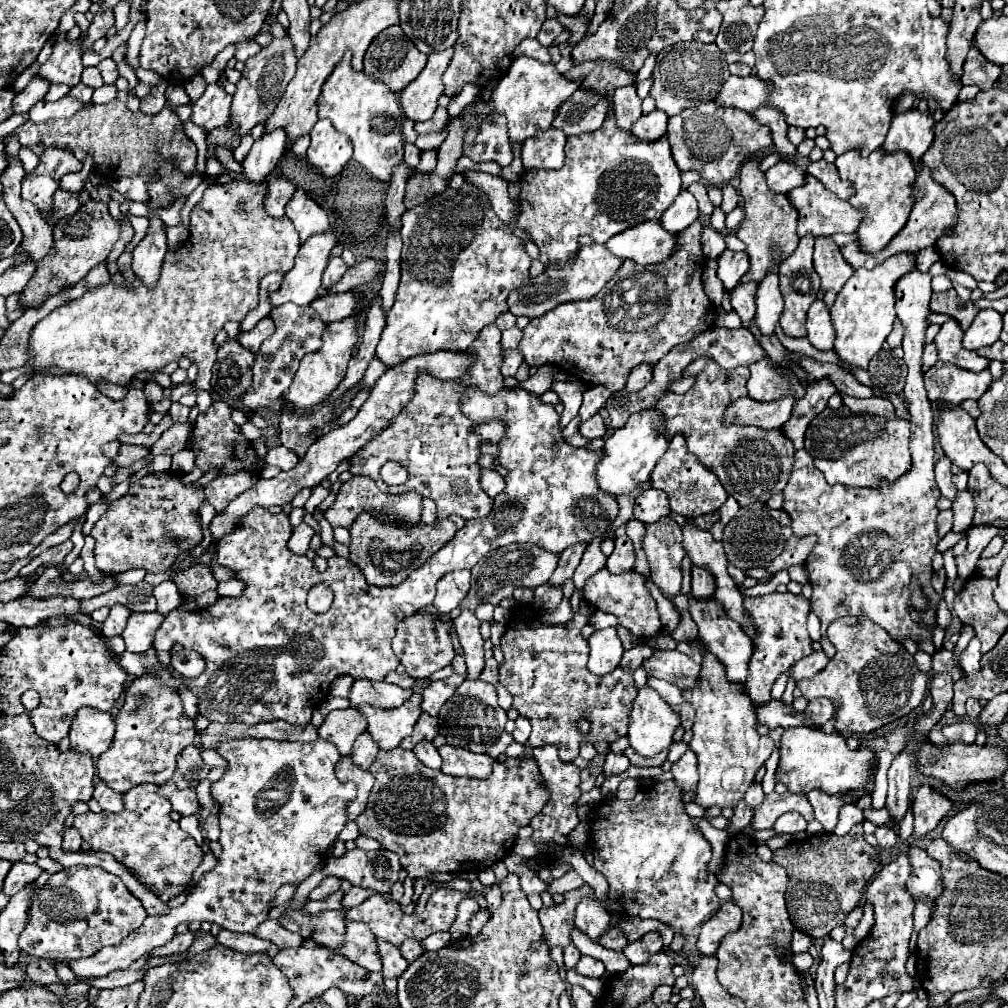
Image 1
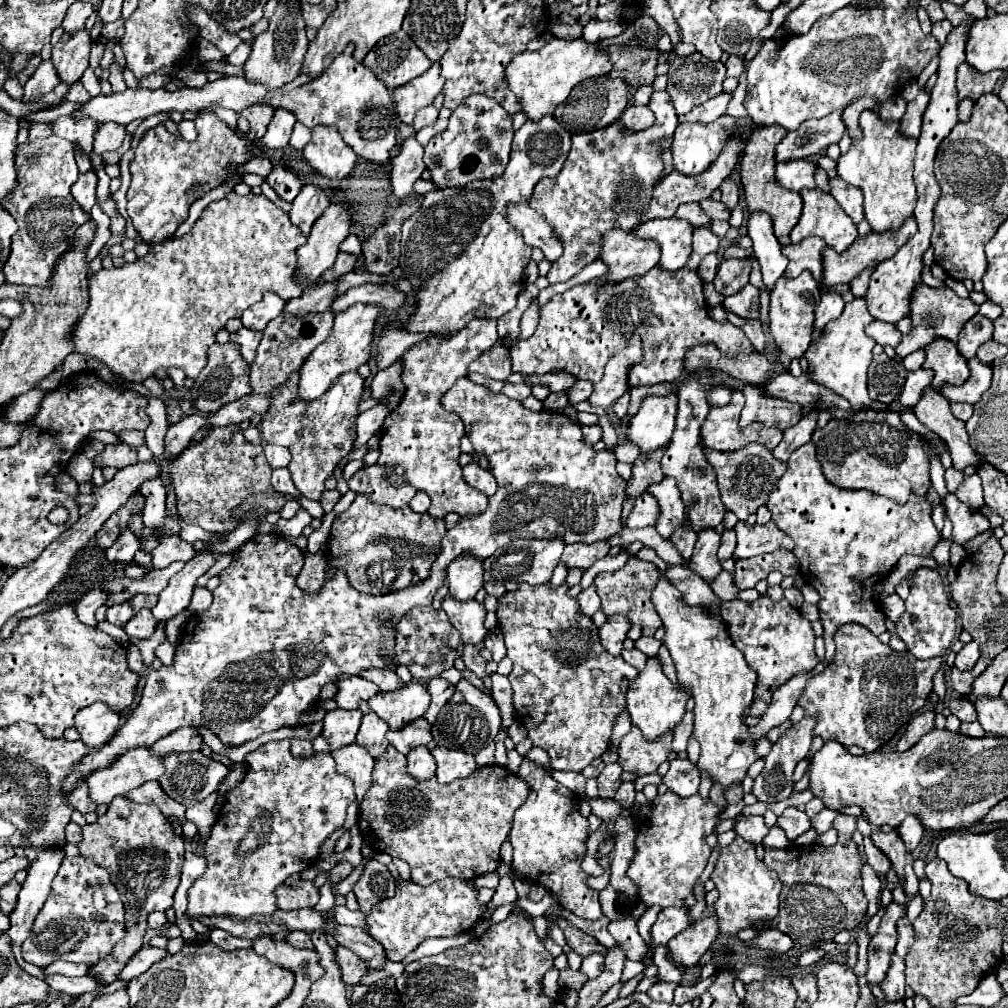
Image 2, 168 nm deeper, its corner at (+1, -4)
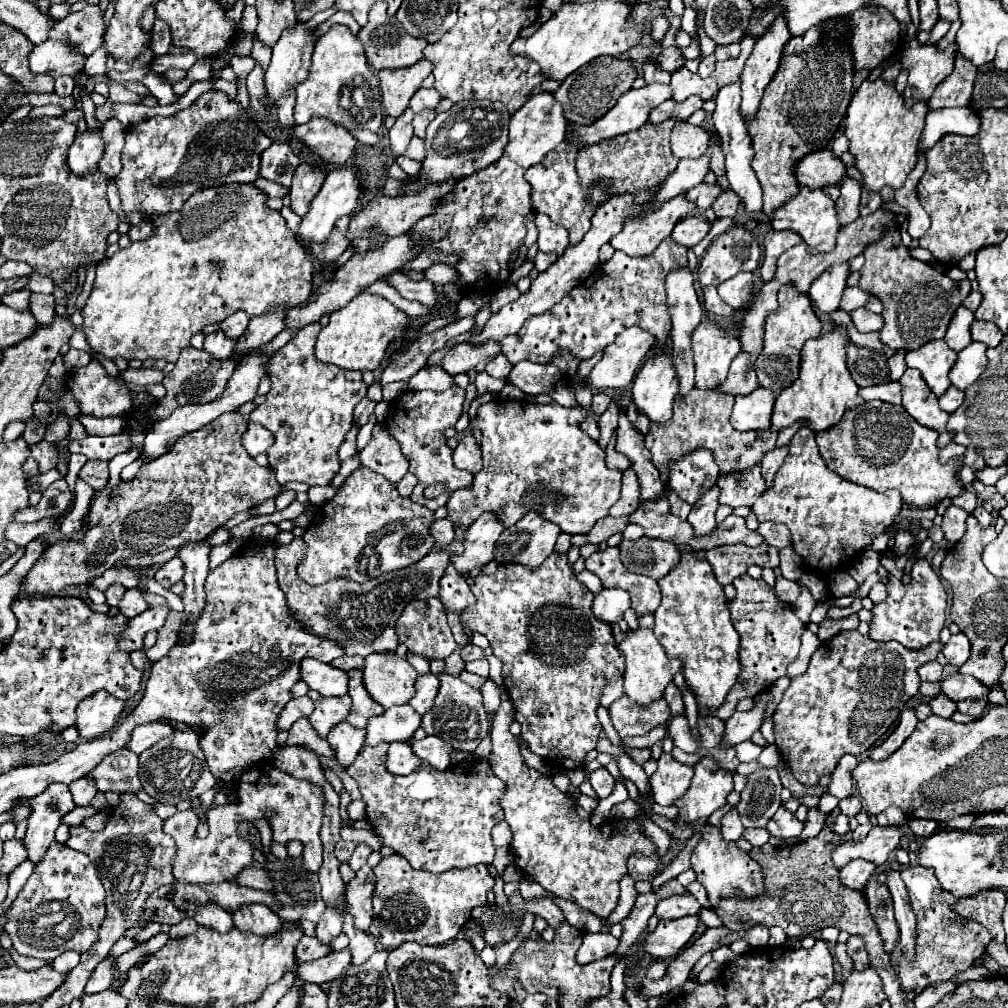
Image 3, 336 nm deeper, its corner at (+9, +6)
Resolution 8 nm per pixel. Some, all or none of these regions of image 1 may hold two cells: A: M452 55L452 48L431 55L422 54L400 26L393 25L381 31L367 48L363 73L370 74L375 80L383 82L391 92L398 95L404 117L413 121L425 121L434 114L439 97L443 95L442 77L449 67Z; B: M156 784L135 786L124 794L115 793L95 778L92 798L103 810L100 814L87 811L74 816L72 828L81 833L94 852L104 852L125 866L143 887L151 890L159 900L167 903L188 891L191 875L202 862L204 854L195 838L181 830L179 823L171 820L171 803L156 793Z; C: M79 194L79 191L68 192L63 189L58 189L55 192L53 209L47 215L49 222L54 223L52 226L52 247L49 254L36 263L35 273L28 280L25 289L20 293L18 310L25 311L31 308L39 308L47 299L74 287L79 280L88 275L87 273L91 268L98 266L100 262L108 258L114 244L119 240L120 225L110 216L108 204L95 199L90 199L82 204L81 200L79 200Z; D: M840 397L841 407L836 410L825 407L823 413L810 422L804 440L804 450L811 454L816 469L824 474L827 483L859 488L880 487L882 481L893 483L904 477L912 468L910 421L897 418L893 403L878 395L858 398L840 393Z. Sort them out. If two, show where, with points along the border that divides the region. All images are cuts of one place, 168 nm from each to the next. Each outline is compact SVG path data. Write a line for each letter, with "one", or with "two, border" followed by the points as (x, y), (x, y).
A: two, border (428, 55), (424, 67), (397, 94)
B: two, border (124, 795), (122, 809), (115, 812), (103, 811)
C: two, border (82, 204), (75, 213), (67, 217), (61, 217), (53, 222)
D: two, border (842, 405), (845, 405), (854, 412), (870, 412), (886, 417), (895, 417)

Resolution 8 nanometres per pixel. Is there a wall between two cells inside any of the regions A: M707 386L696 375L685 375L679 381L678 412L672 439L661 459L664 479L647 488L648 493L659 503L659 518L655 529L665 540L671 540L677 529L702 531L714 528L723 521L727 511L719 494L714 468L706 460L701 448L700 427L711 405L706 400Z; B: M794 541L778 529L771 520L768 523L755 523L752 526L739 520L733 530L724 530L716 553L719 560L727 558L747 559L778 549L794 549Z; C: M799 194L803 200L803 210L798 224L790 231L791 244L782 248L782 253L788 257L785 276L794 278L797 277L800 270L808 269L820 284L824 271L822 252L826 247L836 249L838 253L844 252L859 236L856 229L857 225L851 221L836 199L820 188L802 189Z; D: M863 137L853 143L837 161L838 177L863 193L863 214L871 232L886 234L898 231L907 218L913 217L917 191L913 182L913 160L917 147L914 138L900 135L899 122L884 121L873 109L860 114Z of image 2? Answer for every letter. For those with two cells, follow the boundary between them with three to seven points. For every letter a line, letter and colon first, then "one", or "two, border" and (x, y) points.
A: two, border (665, 477), (671, 476), (674, 479), (692, 528)
B: two, border (733, 529), (736, 538), (736, 544), (732, 552), (733, 556)
C: two, border (791, 243), (796, 243), (802, 238), (814, 235), (819, 237), (827, 246)
D: one

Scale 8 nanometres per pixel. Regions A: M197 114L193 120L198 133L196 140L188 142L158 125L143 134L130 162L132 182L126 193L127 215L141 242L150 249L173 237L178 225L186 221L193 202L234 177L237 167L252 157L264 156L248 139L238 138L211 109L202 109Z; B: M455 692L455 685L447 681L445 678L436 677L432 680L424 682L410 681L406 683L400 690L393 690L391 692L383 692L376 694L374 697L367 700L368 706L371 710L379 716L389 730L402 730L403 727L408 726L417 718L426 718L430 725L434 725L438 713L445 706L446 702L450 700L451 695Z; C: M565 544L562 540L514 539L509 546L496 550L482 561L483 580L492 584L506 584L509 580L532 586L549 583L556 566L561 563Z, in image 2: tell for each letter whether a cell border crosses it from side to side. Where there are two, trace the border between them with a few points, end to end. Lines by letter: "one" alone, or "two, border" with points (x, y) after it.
A: one
B: two, border (425, 683), (430, 702), (423, 716)
C: one

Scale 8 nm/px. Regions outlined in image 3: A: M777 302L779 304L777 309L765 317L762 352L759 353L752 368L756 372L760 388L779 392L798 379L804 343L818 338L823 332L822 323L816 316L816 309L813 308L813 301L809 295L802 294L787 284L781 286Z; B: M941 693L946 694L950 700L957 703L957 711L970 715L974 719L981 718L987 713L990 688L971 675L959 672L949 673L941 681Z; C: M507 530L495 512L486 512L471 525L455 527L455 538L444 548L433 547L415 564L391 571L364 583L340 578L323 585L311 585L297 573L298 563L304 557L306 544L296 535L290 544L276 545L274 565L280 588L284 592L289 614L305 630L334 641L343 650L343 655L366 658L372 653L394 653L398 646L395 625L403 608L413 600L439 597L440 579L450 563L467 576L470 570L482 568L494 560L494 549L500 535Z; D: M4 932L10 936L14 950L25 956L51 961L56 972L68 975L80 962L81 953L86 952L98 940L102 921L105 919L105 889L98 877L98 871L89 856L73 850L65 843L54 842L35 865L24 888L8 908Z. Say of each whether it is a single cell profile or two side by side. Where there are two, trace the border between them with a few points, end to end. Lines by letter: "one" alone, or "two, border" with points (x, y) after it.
A: one
B: two, border (985, 698), (967, 698), (957, 703)
C: two, border (469, 525), (462, 536), (462, 551), (457, 555), (453, 555), (449, 559), (451, 562)
D: two, border (80, 953), (74, 950), (66, 950), (51, 961)

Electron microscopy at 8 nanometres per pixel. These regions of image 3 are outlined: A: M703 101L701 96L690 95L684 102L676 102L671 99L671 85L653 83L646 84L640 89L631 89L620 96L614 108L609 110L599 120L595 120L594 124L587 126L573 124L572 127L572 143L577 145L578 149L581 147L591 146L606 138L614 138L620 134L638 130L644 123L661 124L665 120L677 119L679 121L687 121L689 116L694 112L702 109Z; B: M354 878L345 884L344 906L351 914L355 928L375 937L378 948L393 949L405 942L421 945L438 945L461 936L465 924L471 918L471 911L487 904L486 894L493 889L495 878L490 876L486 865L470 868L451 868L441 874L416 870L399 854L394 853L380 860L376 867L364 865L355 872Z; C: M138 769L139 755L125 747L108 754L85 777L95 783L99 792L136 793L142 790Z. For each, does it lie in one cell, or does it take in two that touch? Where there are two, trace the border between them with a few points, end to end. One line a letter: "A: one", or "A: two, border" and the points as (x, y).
A: two, border (670, 99), (665, 99), (658, 104), (647, 115), (647, 122)
B: two, border (373, 868), (375, 881), (370, 896), (372, 917), (371, 924), (367, 929), (368, 932)
C: one

